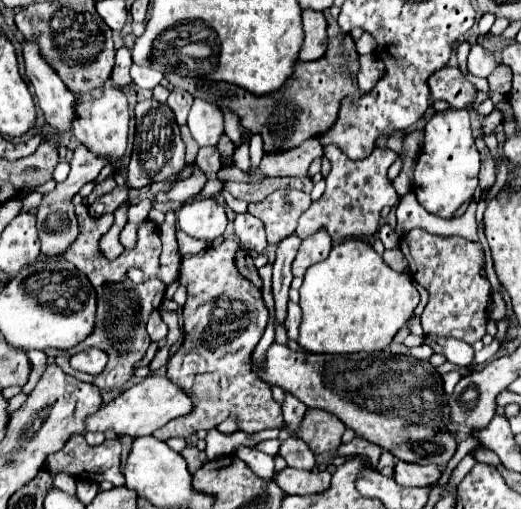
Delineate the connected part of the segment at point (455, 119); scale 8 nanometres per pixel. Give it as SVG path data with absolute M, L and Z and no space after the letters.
M466 110L438 112L426 124L426 140L414 170L414 194L418 202L440 218L454 218L454 212L468 202L478 188L480 154L474 144L470 114Z

